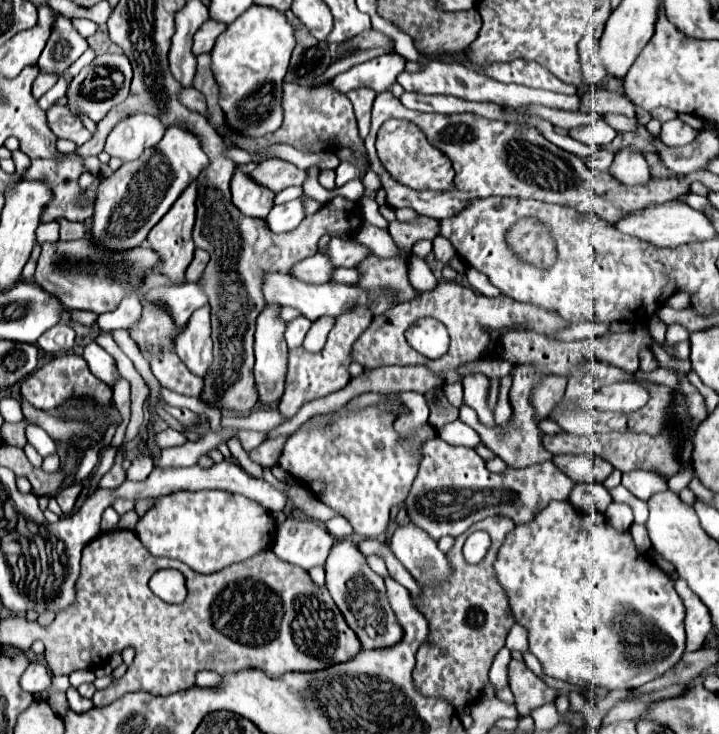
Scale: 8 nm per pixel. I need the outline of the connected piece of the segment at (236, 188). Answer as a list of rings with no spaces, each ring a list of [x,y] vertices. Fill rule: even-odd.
[[[237,170],[231,180],[231,194],[235,206],[253,218],[267,218],[275,204],[275,192],[257,184],[249,174]]]

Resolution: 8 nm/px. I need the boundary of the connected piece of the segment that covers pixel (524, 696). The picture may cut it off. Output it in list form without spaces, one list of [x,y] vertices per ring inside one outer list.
[[[523,660],[509,662],[509,686],[515,696],[515,706],[521,716],[529,714],[531,710],[555,702],[559,692],[549,688],[541,678],[537,678]]]

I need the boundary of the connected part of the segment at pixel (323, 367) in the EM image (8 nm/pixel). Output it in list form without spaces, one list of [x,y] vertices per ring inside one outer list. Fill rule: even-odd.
[[[355,306],[353,310],[345,312],[343,316],[339,316],[335,320],[335,326],[329,332],[327,344],[321,352],[309,354],[303,348],[297,348],[297,352],[289,352],[289,372],[287,372],[287,380],[285,380],[285,394],[281,396],[281,402],[279,402],[279,412],[283,416],[291,418],[297,414],[297,410],[305,402],[323,398],[323,396],[347,386],[347,382],[351,380],[351,376],[347,372],[347,366],[351,364],[351,360],[349,360],[351,346],[369,324],[371,324],[371,312],[365,306]]]

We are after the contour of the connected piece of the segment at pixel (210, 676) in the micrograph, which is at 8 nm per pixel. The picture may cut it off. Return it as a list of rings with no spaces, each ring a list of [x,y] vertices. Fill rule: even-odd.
[[[201,670],[195,676],[195,684],[197,686],[219,686],[221,684],[221,676],[215,674],[215,672],[209,672],[209,670]]]

